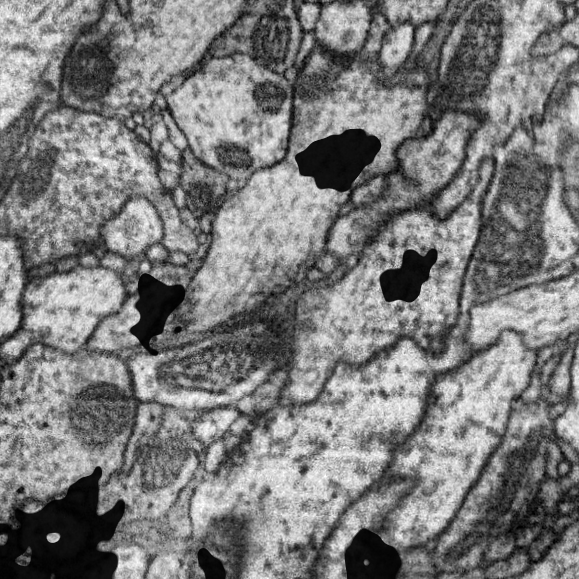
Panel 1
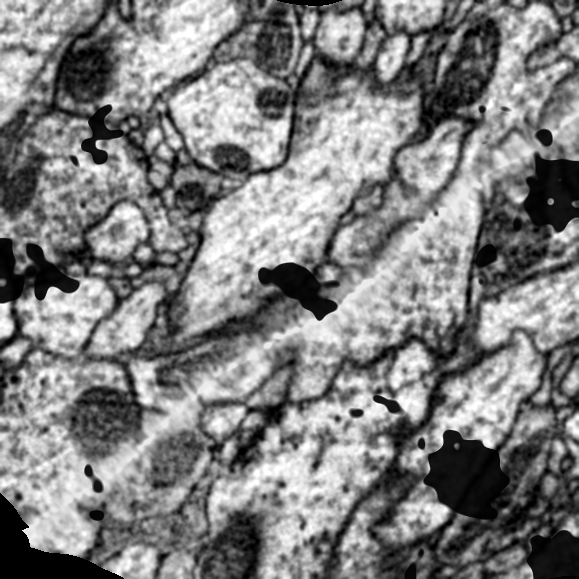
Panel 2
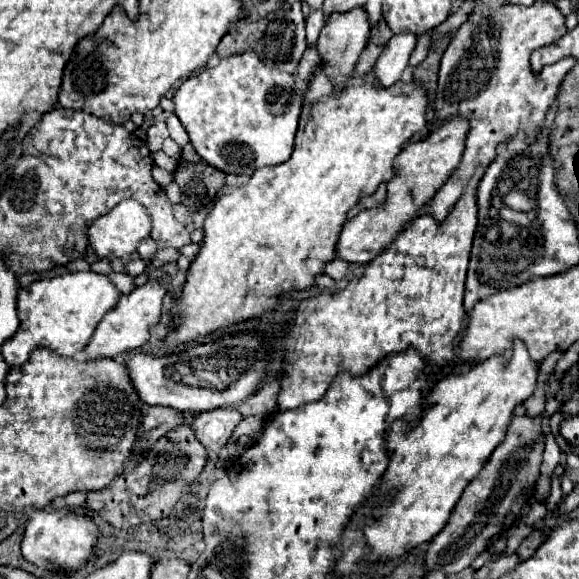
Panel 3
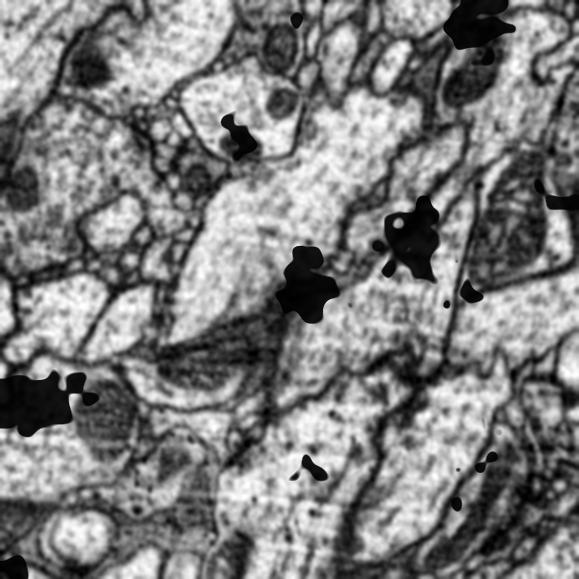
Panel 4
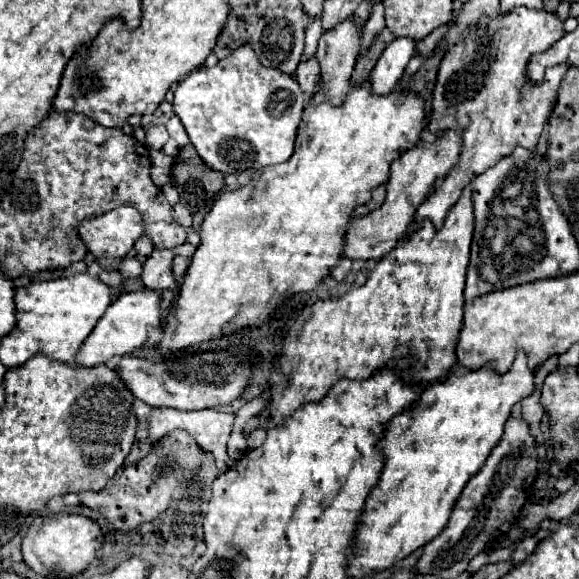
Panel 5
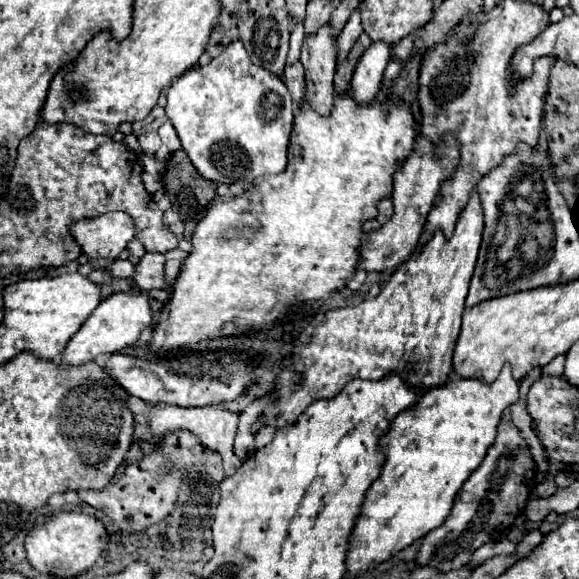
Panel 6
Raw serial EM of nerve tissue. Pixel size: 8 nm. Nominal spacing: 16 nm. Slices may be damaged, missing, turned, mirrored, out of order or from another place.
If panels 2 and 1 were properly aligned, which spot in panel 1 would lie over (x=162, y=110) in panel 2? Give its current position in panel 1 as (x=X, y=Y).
(x=163, y=107)

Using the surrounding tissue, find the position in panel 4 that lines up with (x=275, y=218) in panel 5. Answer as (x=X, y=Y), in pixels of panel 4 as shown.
(x=276, y=205)

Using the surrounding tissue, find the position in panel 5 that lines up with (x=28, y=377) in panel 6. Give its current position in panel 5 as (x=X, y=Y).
(x=41, y=381)

